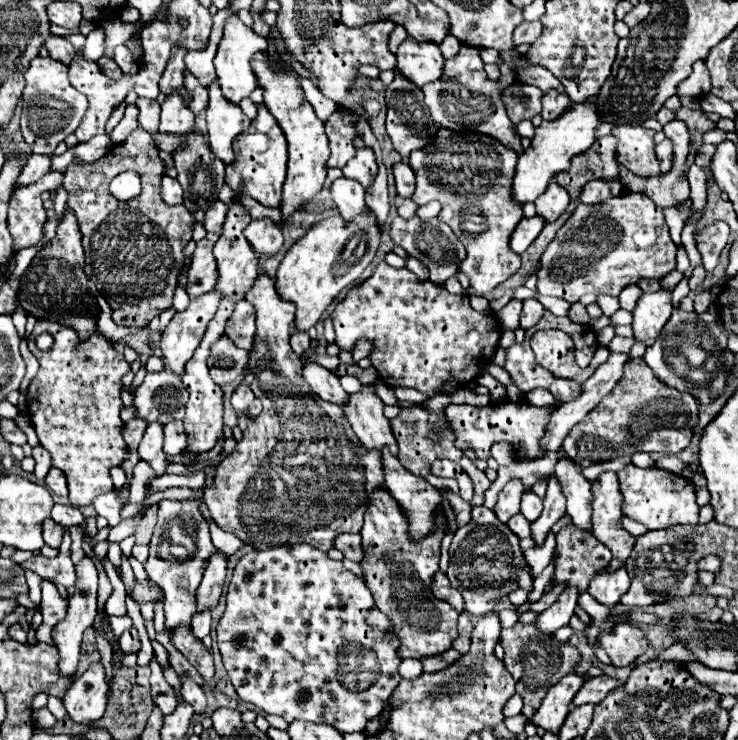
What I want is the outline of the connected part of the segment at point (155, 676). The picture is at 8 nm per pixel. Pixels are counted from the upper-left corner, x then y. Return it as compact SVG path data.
M154 654L149 667L152 672L150 676L151 696L154 698L154 702L160 706L160 710L162 710L164 714L170 714L170 712L176 708L176 704L178 704L176 692L174 692L174 688L164 680L162 669Z

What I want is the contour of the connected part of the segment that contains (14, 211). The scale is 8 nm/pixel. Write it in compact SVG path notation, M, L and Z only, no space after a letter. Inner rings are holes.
M50 170L38 182L16 188L8 208L8 230L14 238L14 252L34 246L42 238L46 210L42 206L40 194L44 190L56 190L58 186L62 186L62 180L62 172Z

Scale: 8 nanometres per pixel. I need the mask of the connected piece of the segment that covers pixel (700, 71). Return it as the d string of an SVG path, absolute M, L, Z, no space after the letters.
M698 60L694 64L694 70L692 74L678 84L676 88L676 96L694 96L694 98L702 98L710 94L710 74L708 74L708 68L704 66L702 60Z

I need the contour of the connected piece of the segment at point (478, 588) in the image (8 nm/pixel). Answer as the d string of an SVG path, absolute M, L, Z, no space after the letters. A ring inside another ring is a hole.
M486 506L472 508L472 520L466 526L460 526L452 538L450 566L446 572L452 586L460 590L460 594L464 596L466 612L474 616L484 616L488 612L494 612L498 606L498 596L504 582L514 582L514 576L518 576L518 572L522 570L532 572L528 564L516 566L512 560L512 554L522 554L522 548L520 548L520 538L508 528L508 524L500 522L494 510L488 510ZM466 540L470 540L470 544L462 544ZM472 554L482 554L478 558L478 564L474 562L474 566L472 566ZM488 556L492 558L490 564L488 564Z

